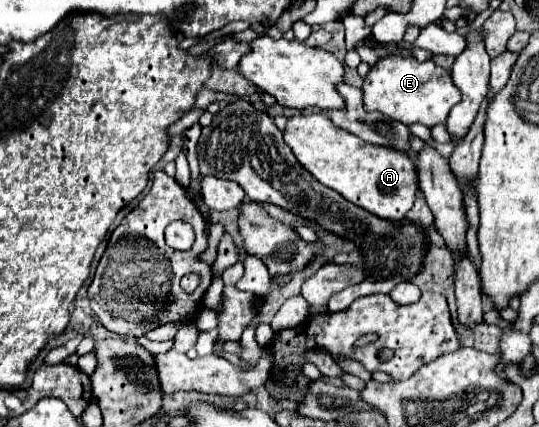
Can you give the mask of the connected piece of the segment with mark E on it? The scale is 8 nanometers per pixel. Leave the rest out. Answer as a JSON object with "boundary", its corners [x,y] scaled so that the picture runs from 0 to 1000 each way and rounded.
{"boundary":[[[742,124],[716,129],[686,157],[686,171],[675,180],[672,222],[679,260],[705,260],[750,293],[783,288],[794,297],[827,288],[835,255],[857,232],[850,204],[839,194],[839,180],[827,162],[813,157],[798,138],[779,148],[768,133]]]}

